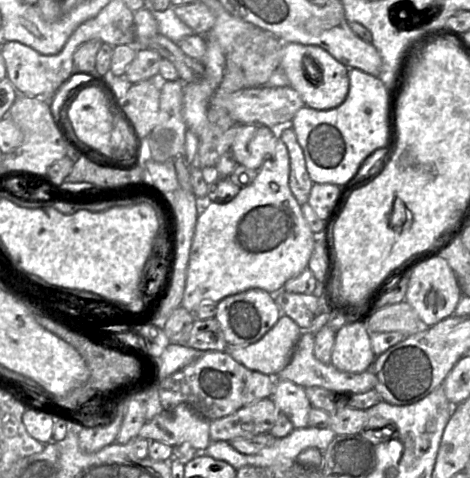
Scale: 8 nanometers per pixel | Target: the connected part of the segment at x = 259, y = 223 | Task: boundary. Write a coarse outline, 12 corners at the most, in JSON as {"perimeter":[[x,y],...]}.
{"perimeter":[[277,138],[228,203],[201,202],[181,306],[278,292],[316,237]]}

